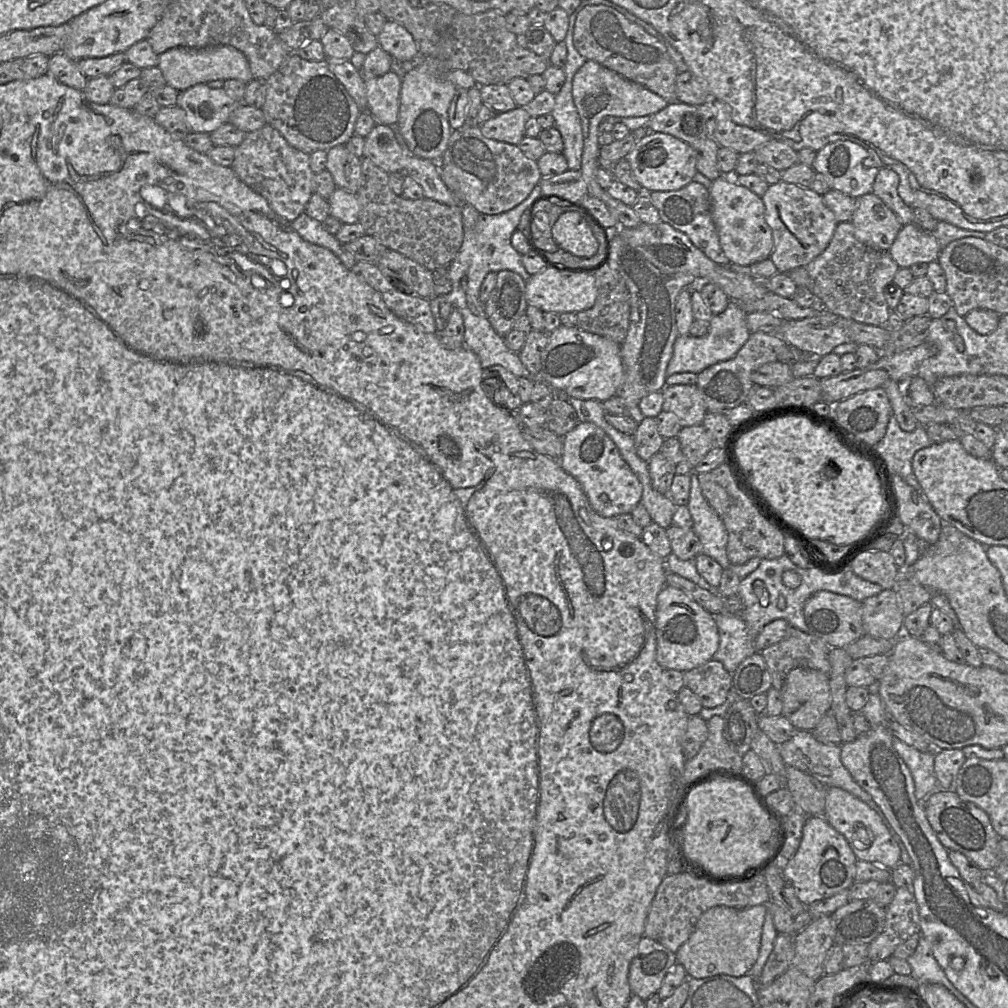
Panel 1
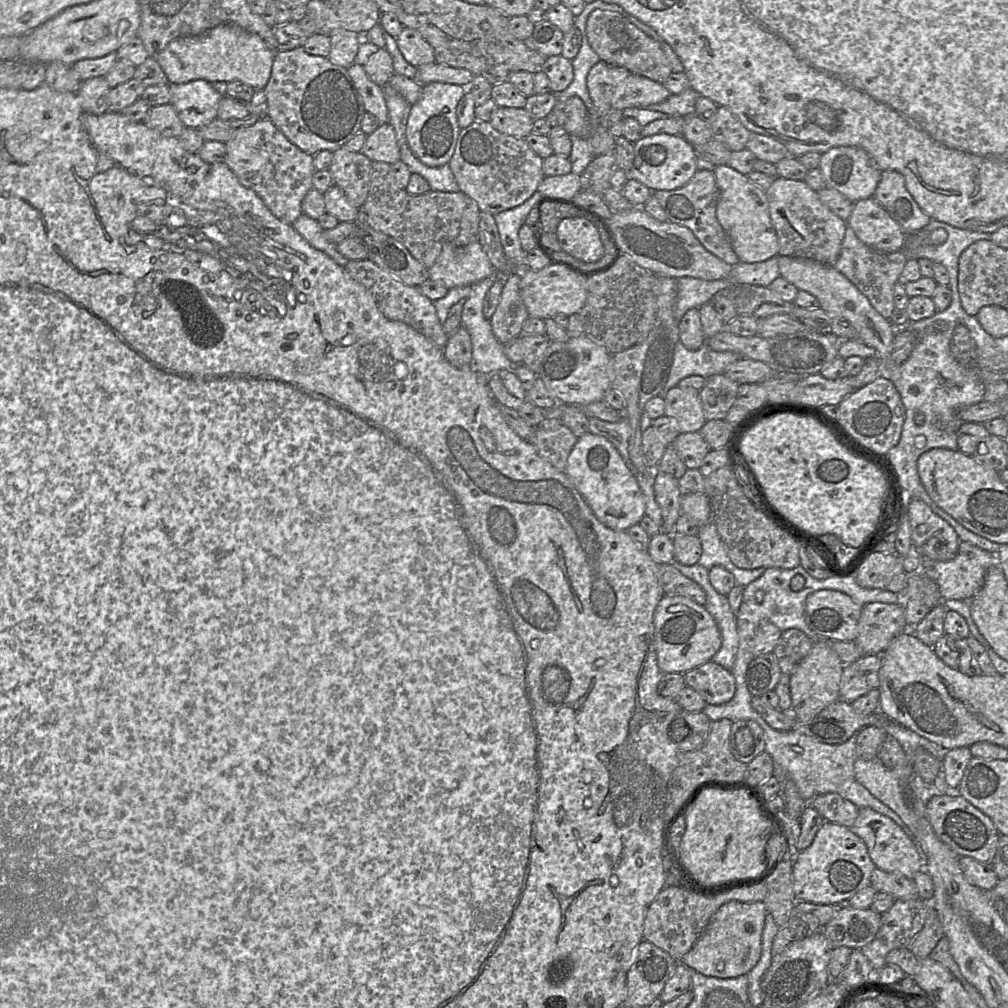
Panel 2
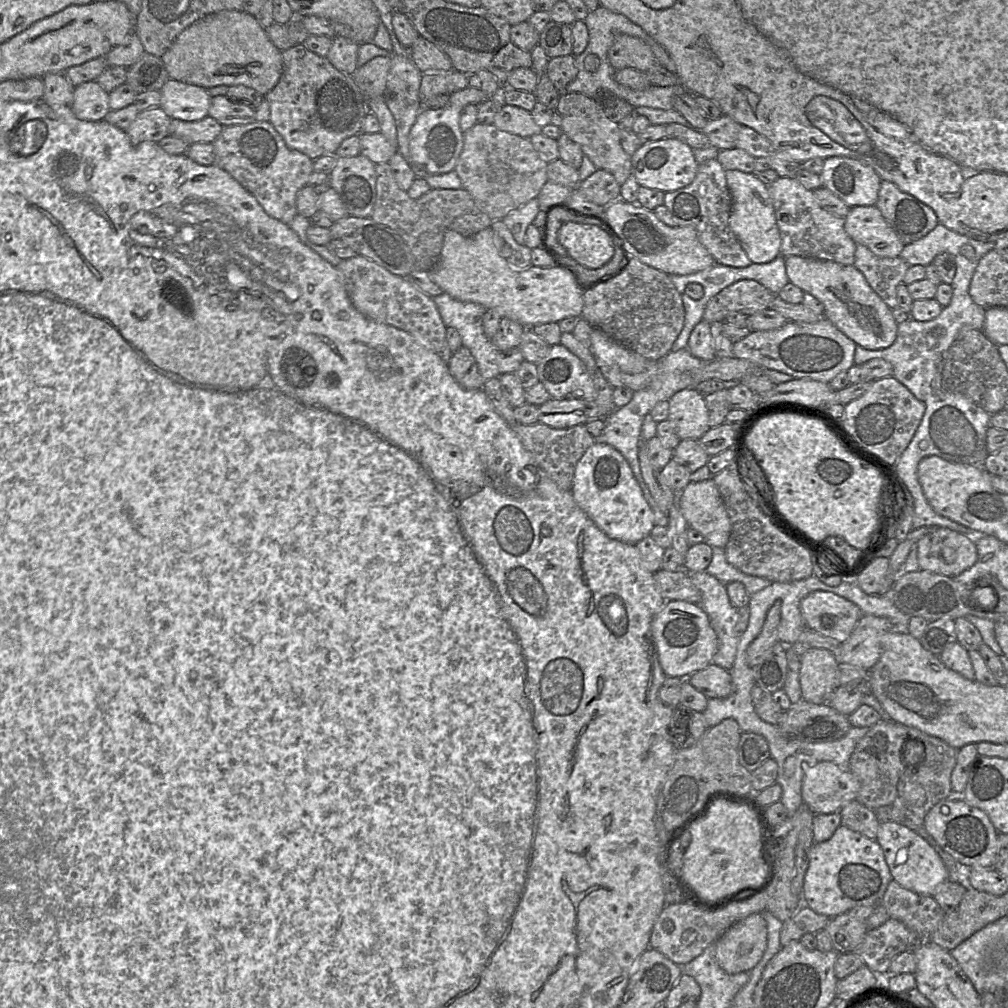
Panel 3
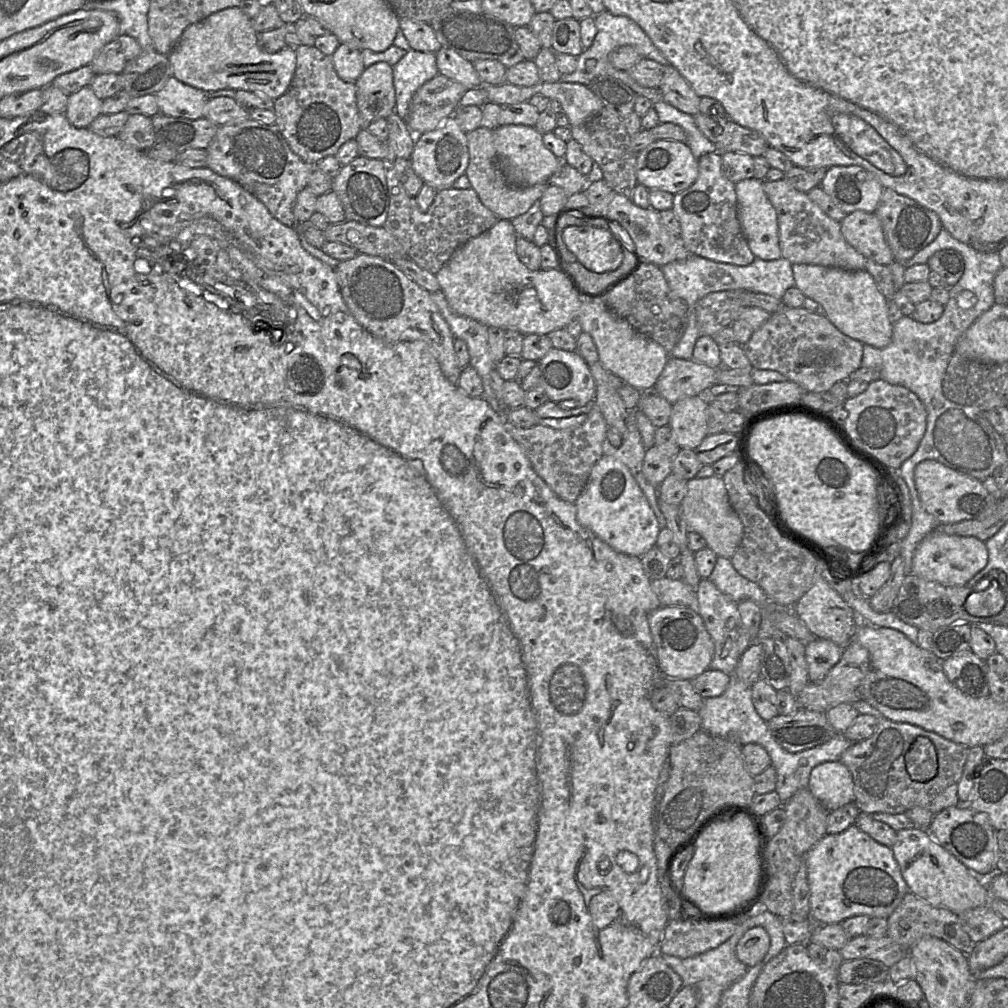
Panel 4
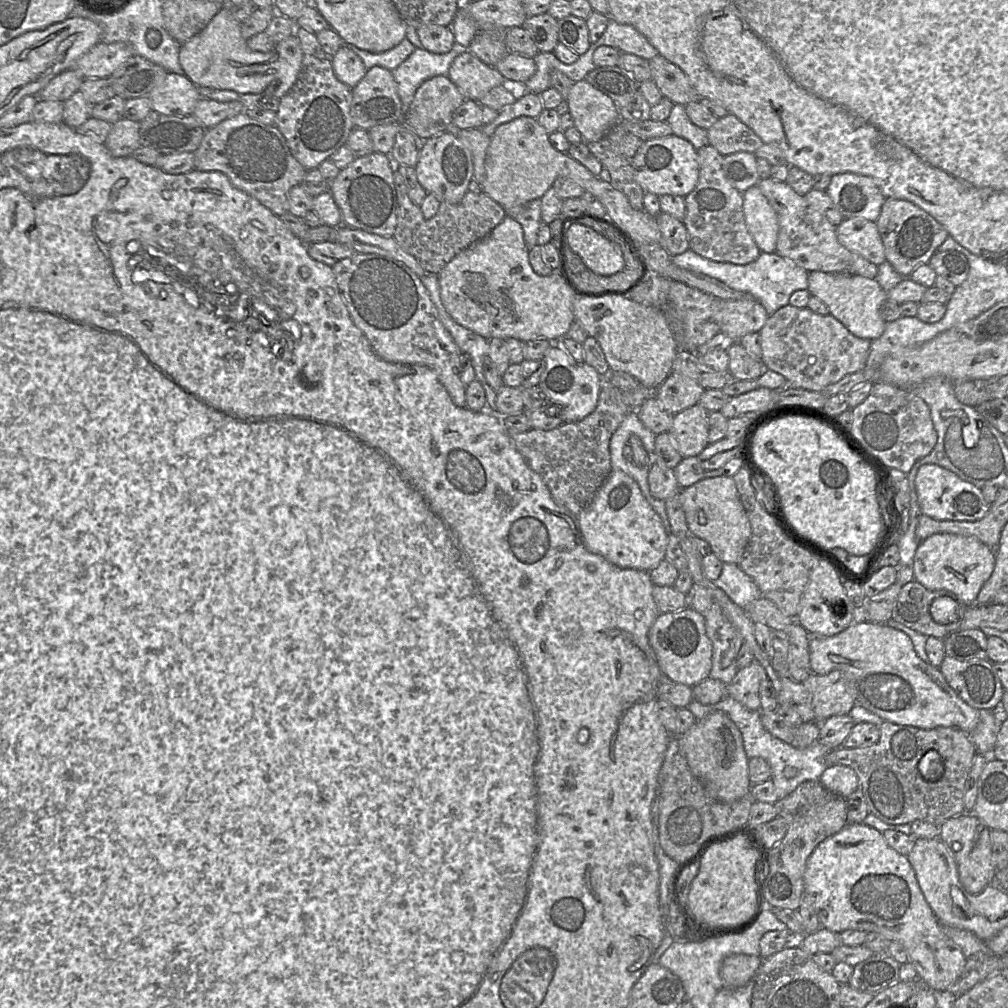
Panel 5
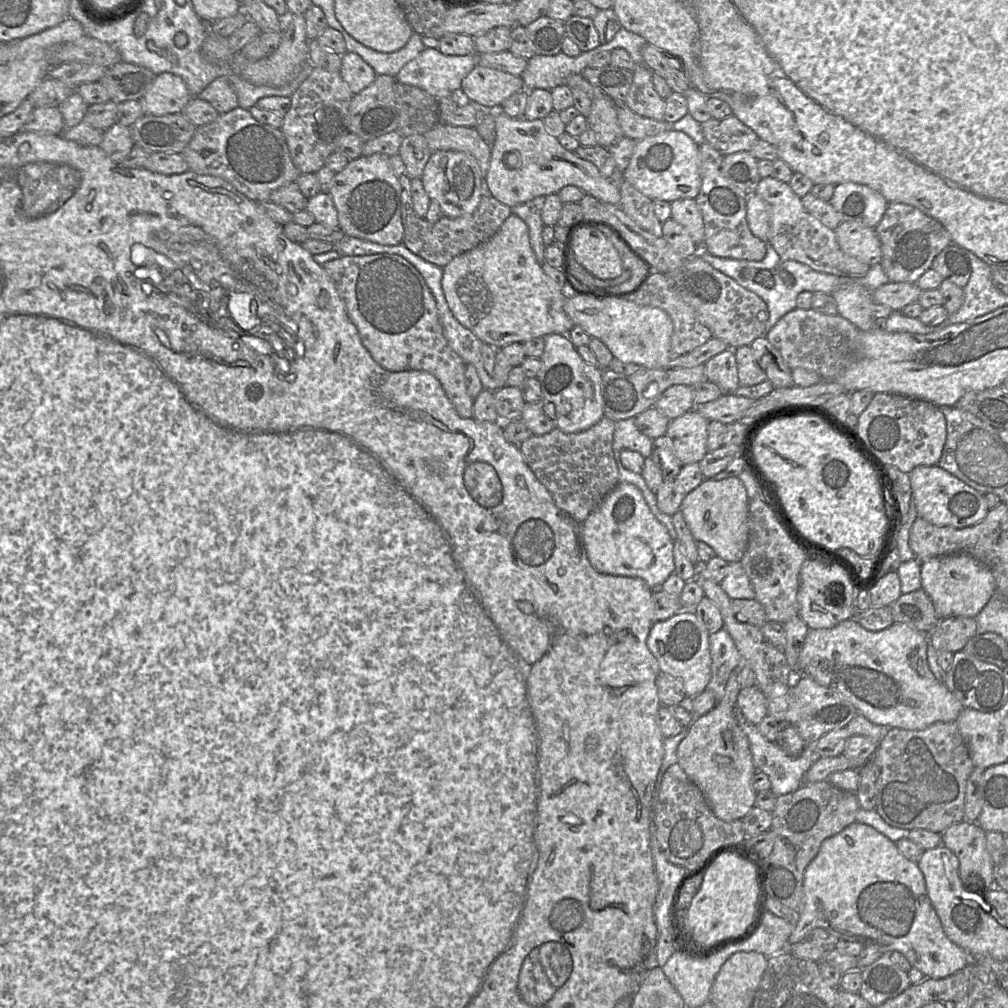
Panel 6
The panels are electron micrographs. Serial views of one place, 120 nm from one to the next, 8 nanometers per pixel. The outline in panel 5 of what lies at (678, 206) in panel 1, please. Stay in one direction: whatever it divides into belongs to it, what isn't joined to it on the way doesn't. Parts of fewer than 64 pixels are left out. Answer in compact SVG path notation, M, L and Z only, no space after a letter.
M710 144L698 150L699 179L696 187L685 196L686 215L683 224L688 232L689 248L700 256L716 261L739 265L754 262L761 251L749 233L743 211L743 193L726 179L723 169L723 155Z

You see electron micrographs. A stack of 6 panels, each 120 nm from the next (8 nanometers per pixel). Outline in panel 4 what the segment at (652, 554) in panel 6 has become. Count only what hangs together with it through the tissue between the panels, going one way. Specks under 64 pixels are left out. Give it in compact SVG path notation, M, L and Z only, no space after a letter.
M603 455L594 464L575 505L579 524L615 551L640 558L656 546L662 528L638 483L619 460Z

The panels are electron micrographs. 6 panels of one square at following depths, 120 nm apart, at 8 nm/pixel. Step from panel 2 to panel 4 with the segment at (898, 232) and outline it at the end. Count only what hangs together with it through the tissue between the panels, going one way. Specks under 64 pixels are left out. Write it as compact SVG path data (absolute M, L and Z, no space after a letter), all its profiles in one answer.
M857 210L848 214L841 221L841 232L846 242L866 259L880 265L890 265L895 261L875 213Z

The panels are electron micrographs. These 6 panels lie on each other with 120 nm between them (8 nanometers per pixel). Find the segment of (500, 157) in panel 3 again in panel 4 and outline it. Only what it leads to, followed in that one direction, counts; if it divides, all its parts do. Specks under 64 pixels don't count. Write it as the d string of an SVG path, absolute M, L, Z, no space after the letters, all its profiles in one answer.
M478 127L466 133L469 152L468 166L465 174L471 188L477 193L481 203L493 212L500 220L511 220L526 213L535 202L539 201L548 187L548 183L530 187L515 187L509 185L498 169L496 150L494 147L494 129Z

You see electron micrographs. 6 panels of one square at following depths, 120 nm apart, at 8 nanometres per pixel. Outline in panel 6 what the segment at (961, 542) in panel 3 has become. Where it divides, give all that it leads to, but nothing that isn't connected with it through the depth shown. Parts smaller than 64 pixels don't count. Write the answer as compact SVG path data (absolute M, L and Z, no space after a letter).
M965 553L932 558L920 566L922 589L932 600L939 619L963 616L975 618L996 591L991 570Z

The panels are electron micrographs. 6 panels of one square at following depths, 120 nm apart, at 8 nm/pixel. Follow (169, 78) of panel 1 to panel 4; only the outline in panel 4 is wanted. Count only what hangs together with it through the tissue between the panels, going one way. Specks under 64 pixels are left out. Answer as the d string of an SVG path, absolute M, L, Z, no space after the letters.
M240 7L213 13L184 30L168 54L171 75L182 83L205 92L246 90L275 100L290 86L296 68L295 48L286 46L276 53L266 53L257 44L257 34L252 19Z

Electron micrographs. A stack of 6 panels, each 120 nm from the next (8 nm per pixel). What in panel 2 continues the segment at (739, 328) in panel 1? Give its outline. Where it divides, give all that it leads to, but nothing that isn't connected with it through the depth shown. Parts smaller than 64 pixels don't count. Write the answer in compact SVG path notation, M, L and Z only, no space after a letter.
M679 340L674 348L668 379L662 393L665 394L688 376L699 375L708 378L723 374L726 367L740 358L733 352L714 351L706 343L697 350L689 350Z

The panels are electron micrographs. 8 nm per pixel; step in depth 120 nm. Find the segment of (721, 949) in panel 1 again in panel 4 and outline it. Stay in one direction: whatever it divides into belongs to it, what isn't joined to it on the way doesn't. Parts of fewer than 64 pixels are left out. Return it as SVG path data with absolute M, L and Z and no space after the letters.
M760 926L749 929L739 940L736 947L738 959L747 967L760 963L770 947L770 936Z

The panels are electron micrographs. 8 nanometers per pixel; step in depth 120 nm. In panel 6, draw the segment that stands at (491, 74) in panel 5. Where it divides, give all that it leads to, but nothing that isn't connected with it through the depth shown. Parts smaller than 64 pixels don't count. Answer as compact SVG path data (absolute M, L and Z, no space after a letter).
M477 65L463 79L460 96L481 110L496 111L513 94L526 90L521 76Z

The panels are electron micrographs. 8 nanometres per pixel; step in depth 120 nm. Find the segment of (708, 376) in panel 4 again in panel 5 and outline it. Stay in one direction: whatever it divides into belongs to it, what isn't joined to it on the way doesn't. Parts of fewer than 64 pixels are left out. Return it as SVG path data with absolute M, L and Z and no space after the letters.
M671 372L656 389L656 400L665 411L675 415L697 404L704 390L694 379Z

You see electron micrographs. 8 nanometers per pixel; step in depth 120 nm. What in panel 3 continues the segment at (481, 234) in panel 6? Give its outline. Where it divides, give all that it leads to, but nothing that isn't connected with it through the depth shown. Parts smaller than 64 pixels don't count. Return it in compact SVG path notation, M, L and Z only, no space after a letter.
M379 163L375 164L375 172L376 172L376 201L375 205L373 208L373 212L371 214L371 219L373 219L375 222L383 224L388 226L389 228L393 229L396 233L398 233L404 242L408 245L414 259L415 259L415 264L416 264L416 270L422 270L422 271L430 271L438 262L442 246L443 246L443 240L444 240L444 234L448 230L455 231L459 234L461 234L464 237L469 237L474 234L477 234L478 232L490 227L491 223L493 220L485 213L483 212L478 205L475 203L473 200L472 196L467 192L465 189L432 189L428 191L426 194L423 196L419 197L418 199L412 199L408 193L404 190L402 190L399 185L397 184L397 181L393 175L392 169L389 165L389 163Z

